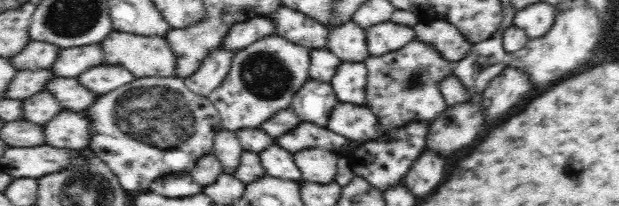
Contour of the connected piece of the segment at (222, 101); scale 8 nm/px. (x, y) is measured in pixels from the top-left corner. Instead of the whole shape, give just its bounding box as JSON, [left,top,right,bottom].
[207,34,310,130]

